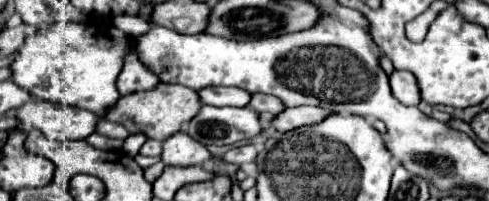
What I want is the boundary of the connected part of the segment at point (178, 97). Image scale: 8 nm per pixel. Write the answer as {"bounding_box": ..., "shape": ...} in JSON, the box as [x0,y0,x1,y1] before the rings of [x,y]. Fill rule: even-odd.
{"bounding_box":[105,83,201,141],"shape":[[[159,83],[157,89],[145,93],[133,93],[121,97],[105,115],[109,121],[121,121],[131,133],[145,133],[149,139],[163,141],[165,137],[177,133],[187,125],[201,109],[201,101],[197,91],[185,85],[165,85]]]}

